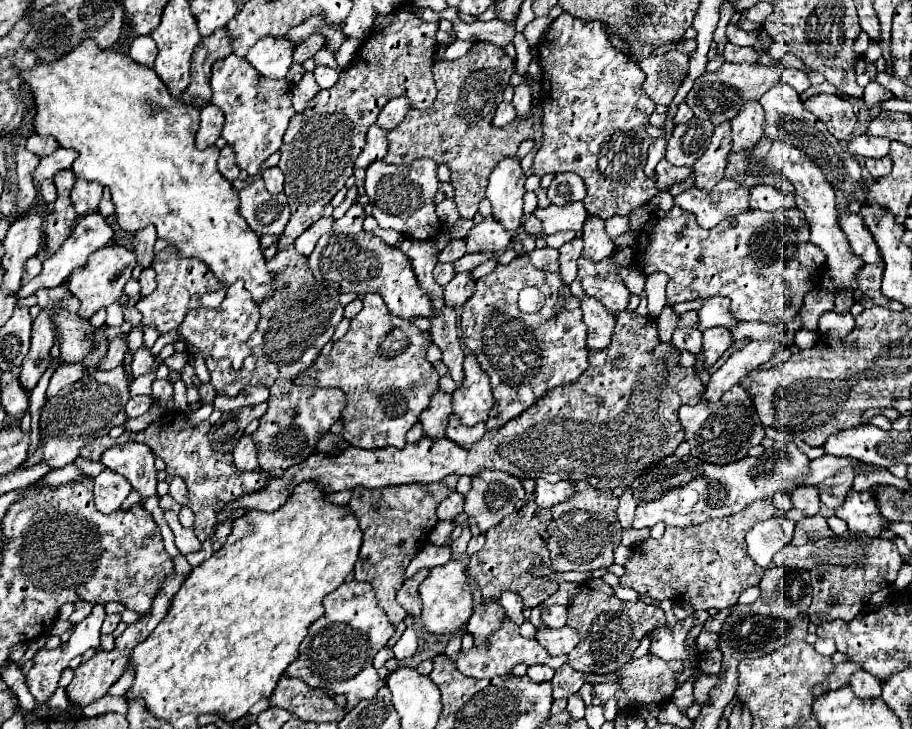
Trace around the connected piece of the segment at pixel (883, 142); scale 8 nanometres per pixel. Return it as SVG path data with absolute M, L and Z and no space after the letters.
M860 135L860 137L854 137L854 139L848 143L848 151L850 151L852 155L862 155L862 157L880 159L880 157L888 155L888 151L890 151L890 141L888 141L888 139L880 139L880 137Z

